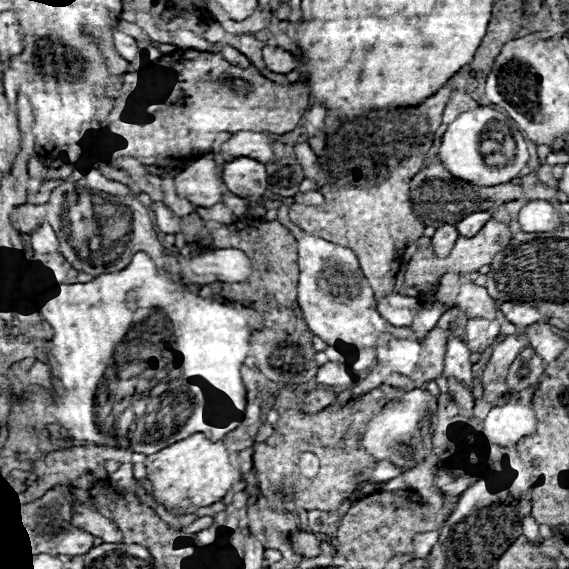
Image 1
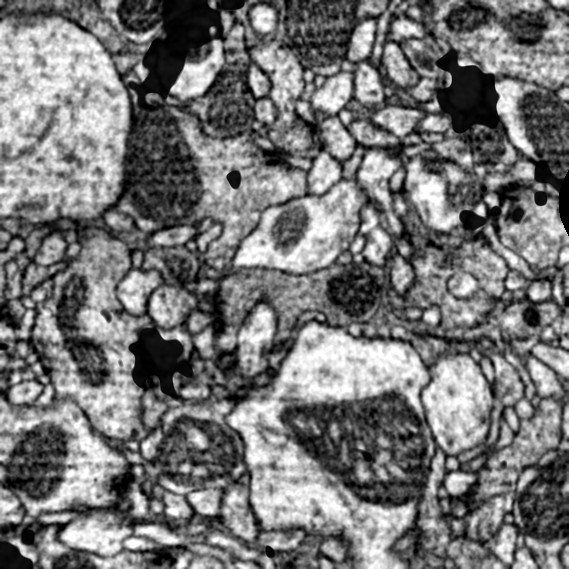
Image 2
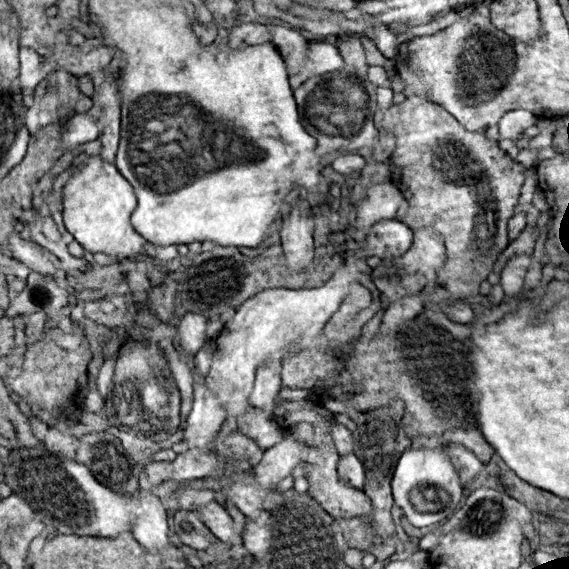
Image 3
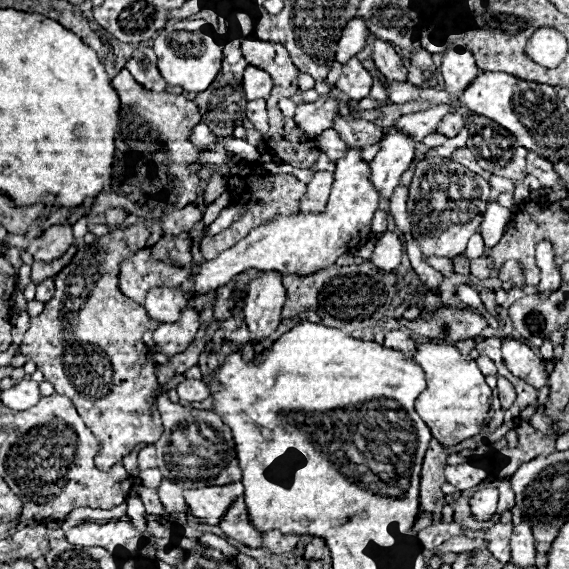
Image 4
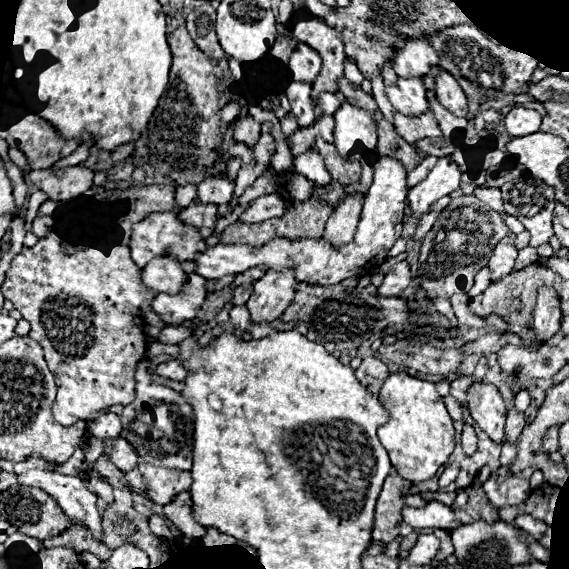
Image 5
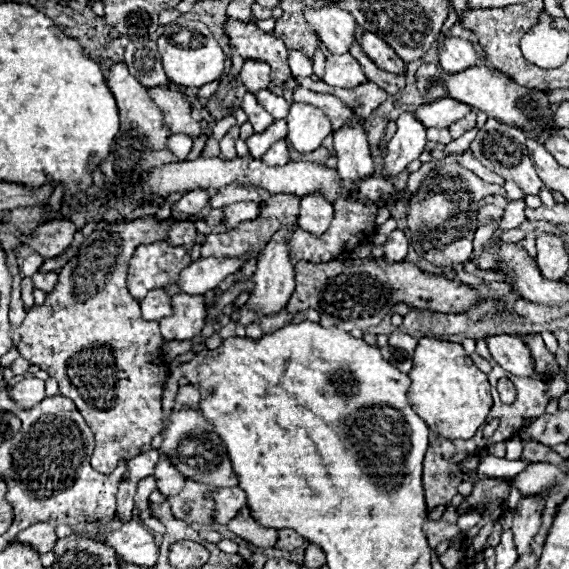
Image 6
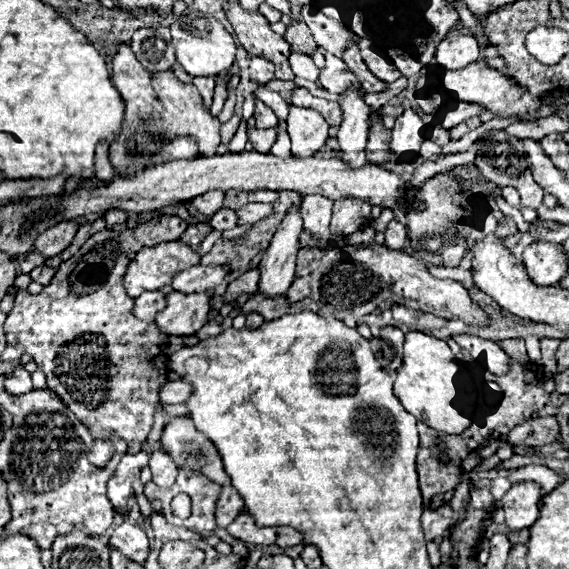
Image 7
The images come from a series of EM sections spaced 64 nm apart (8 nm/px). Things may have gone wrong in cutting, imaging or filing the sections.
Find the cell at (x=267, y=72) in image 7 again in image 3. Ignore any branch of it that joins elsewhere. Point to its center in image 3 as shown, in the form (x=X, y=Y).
(x=350, y=472)

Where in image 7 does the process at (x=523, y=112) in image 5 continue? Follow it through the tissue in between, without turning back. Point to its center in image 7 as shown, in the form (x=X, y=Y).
(x=455, y=50)

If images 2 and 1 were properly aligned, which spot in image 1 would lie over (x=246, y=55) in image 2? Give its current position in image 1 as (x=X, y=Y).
(x=497, y=206)

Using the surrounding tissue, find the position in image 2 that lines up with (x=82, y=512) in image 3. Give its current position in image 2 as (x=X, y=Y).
(x=526, y=103)

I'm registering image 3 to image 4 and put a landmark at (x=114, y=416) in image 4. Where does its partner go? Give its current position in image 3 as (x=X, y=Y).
(x=421, y=124)

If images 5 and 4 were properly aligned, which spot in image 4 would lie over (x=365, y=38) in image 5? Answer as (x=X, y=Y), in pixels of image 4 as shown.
(x=303, y=37)

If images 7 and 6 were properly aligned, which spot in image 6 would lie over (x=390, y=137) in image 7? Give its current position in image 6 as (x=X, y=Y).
(x=391, y=135)

